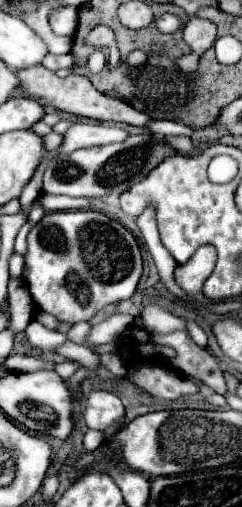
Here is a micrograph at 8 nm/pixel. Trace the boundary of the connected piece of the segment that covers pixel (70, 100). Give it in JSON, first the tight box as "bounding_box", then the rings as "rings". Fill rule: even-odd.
{"bounding_box":[16,65,152,127],"rings":[[[38,65],[38,67],[28,67],[22,71],[16,71],[18,79],[20,79],[20,87],[18,91],[28,93],[30,97],[36,97],[48,105],[54,105],[60,111],[68,111],[74,115],[82,115],[82,117],[92,117],[98,121],[114,121],[114,123],[126,123],[126,125],[134,125],[134,127],[148,127],[152,123],[152,117],[148,117],[142,111],[136,111],[132,105],[128,105],[122,99],[114,99],[108,97],[104,93],[100,93],[88,77],[82,75],[70,75],[66,79],[58,77],[54,71],[48,71],[46,67]]]}

